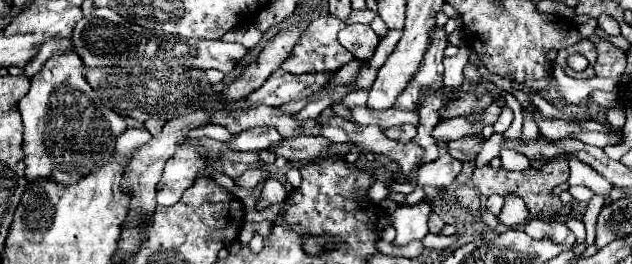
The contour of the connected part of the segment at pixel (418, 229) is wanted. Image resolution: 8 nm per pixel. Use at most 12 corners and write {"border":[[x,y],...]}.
{"border":[[425,200],[393,214],[393,246],[421,240],[431,206]]}

